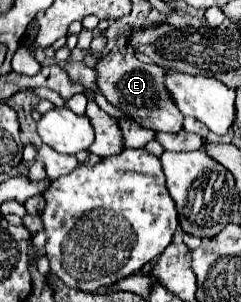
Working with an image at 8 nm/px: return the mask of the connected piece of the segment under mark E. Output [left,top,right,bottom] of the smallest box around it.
[96,52,182,132]

